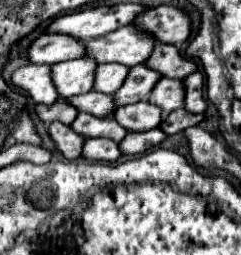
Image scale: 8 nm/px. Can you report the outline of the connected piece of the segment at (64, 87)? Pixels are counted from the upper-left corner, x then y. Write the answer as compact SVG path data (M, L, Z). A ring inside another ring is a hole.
M86 57L56 63L52 67L52 79L58 95L70 97L90 91L94 81L94 69L96 69L94 59L86 59Z

